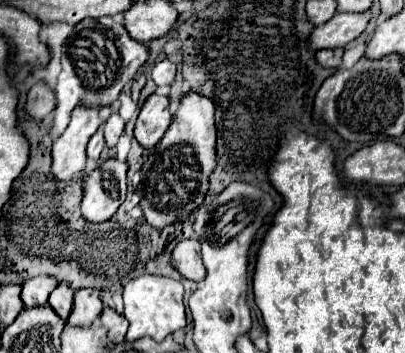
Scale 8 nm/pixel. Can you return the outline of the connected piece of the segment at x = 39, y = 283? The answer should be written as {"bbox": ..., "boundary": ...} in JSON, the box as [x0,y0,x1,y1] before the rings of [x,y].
{"bbox":[21,276,57,308],"boundary":[[[37,276],[37,278],[27,280],[23,284],[23,290],[21,290],[23,306],[31,308],[31,306],[47,304],[47,298],[49,298],[49,294],[55,288],[57,288],[57,280],[55,278],[49,278],[49,276]]]}

